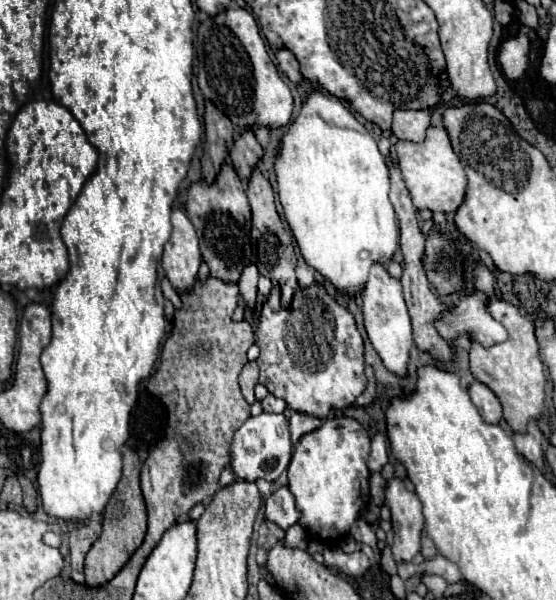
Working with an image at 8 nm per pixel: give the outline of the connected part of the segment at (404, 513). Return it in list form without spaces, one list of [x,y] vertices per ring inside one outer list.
[[[401,480],[387,482],[385,504],[391,508],[391,524],[395,532],[393,558],[409,562],[421,550],[423,514],[415,492],[409,492]]]

